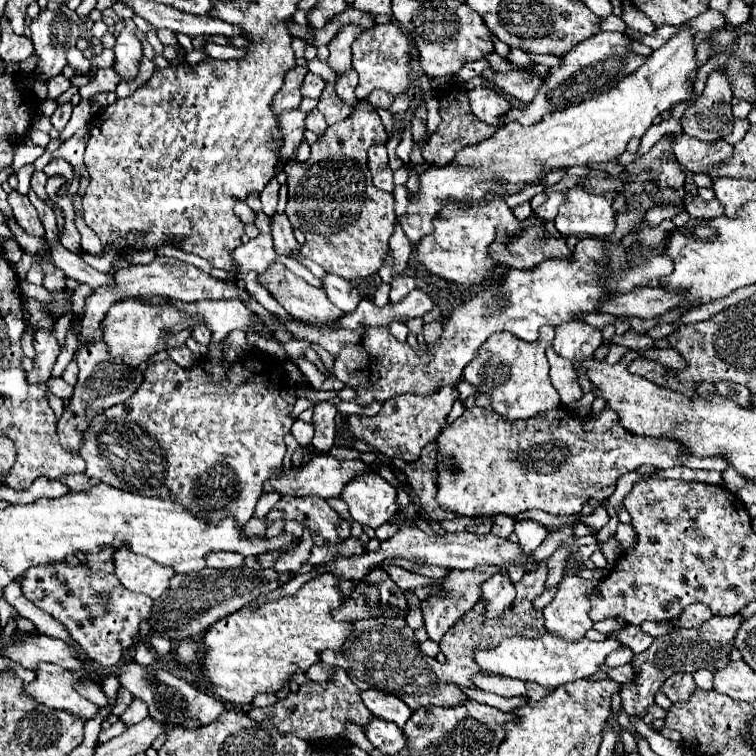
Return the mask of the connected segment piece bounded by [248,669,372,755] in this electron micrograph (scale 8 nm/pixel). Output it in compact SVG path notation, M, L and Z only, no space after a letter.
M336 669L336 675L326 683L314 683L314 685L303 685L296 693L290 692L284 699L280 699L276 705L264 707L264 709L250 709L248 717L254 721L270 721L280 735L292 733L316 747L316 751L336 755L346 753L346 725L354 723L362 729L372 721L370 711L360 699L360 689L352 683L352 679L346 675L346 671Z

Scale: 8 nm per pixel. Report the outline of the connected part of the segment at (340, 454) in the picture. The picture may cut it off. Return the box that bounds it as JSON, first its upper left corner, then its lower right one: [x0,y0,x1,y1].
[329,447,362,460]

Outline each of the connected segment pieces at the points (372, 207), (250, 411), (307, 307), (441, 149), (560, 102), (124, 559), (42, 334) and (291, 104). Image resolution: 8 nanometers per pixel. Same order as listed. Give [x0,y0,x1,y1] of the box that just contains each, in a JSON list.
[[284,101,397,281],[80,351,294,527],[258,263,342,327],[422,85,496,165],[508,31,646,123],[114,547,174,601],[28,327,60,383],[274,67,306,115]]

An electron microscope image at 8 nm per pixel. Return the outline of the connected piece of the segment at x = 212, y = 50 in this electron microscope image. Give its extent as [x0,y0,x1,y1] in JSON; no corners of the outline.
[204,43,246,59]

